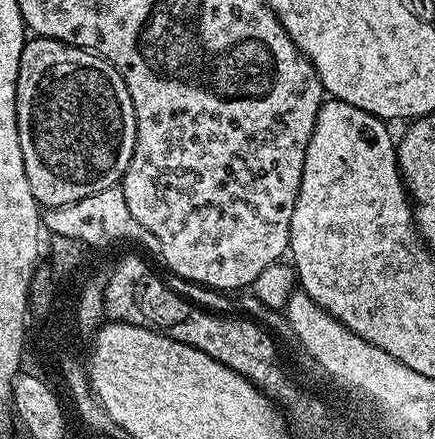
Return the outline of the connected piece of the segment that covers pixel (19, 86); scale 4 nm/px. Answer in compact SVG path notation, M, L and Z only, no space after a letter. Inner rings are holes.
M32 36L25 41L16 81L16 123L26 180L30 180L34 200L44 208L69 206L71 202L117 185L130 164L130 156L134 156L134 104L118 68L91 50L53 38Z

